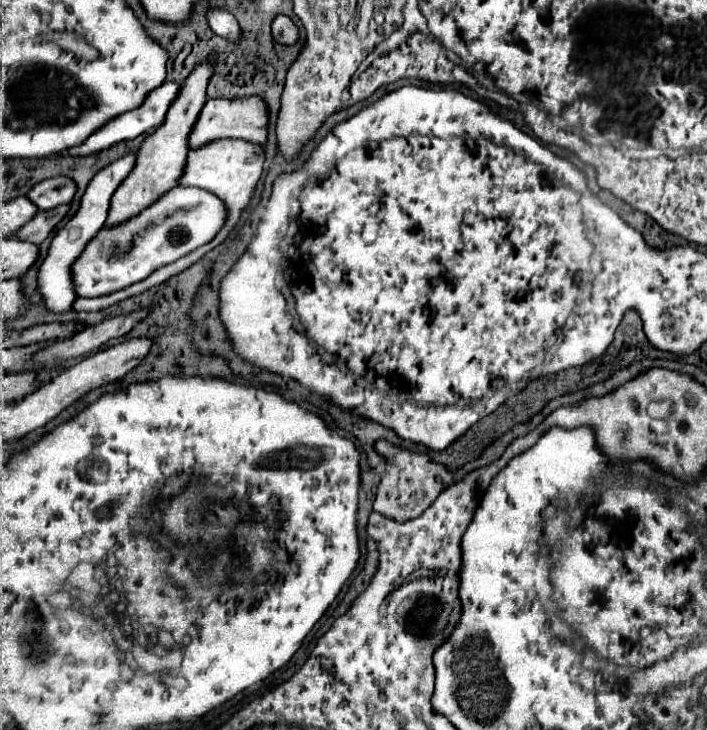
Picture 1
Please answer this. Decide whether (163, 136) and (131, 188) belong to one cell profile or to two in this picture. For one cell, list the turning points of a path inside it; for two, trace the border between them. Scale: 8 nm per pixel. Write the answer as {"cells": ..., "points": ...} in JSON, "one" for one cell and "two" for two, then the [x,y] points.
{"cells":"one","points":[[149,161]]}

